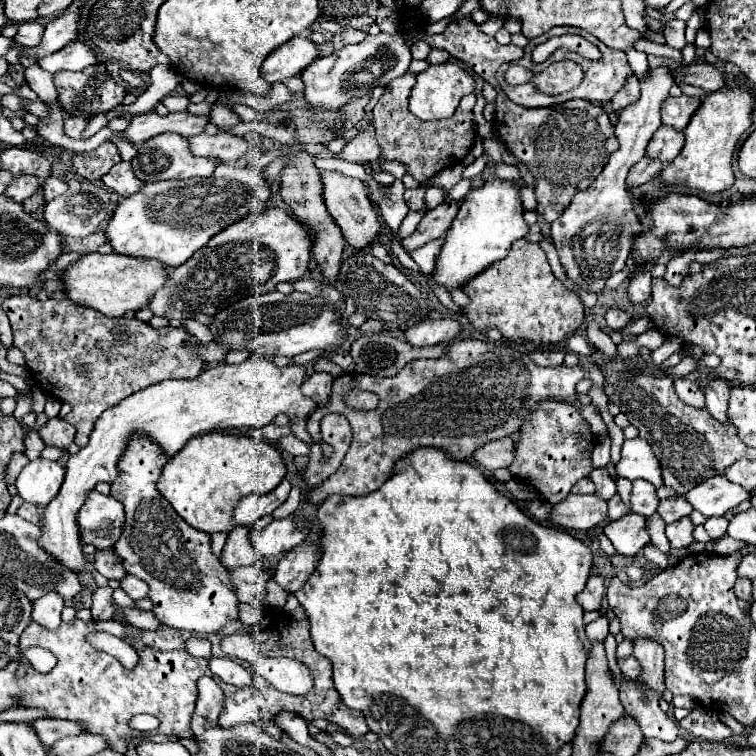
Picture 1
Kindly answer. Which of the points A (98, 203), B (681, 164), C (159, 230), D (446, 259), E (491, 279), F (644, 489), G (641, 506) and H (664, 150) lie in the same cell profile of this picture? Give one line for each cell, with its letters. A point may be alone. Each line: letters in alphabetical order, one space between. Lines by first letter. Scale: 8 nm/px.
A
B
C
D
E
F G
H

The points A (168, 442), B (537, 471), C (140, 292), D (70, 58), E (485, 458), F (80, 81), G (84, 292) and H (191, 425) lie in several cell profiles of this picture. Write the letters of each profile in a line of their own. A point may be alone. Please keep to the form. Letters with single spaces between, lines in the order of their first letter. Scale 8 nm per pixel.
A H
B
C G
D
E
F

